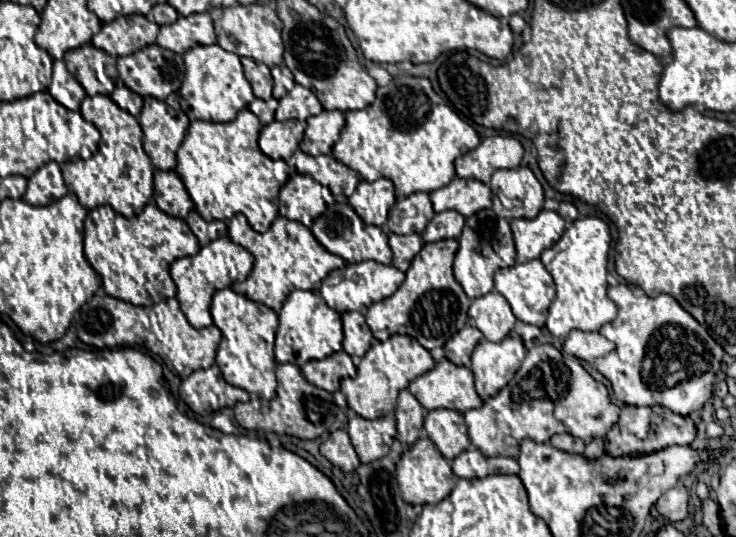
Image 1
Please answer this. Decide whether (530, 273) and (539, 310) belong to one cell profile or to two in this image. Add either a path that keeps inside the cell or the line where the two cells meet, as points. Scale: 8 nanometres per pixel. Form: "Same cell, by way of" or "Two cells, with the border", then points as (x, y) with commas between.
Same cell, by way of (539, 306)

